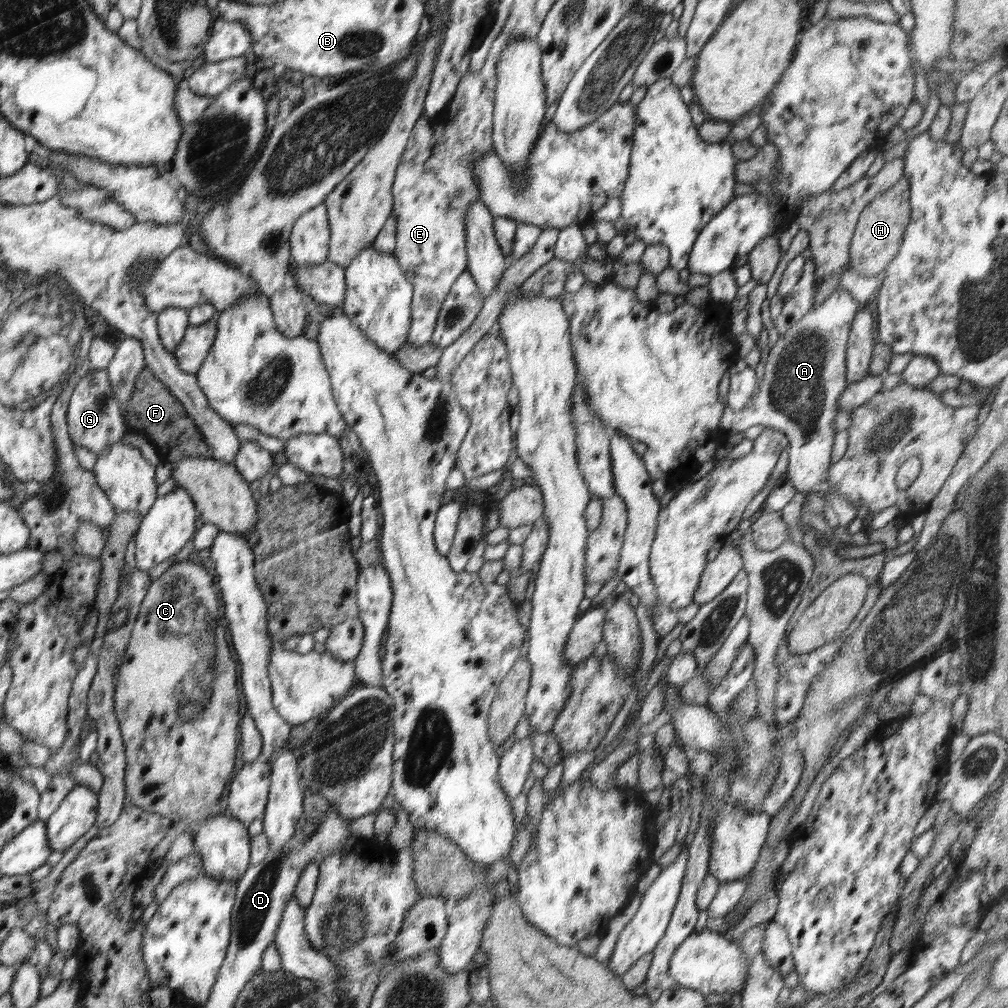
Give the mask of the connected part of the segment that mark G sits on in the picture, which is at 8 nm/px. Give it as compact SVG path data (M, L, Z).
M105 369L91 370L76 384L67 408L67 429L73 446L84 446L97 455L125 436L126 422L121 403Z

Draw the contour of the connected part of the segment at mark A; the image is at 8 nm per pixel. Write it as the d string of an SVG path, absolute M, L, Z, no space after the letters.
M840 286L822 304L812 306L795 326L789 328L784 336L778 337L776 344L770 349L768 359L761 364L760 386L751 403L739 412L726 409L720 421L721 428L725 428L732 435L756 425L783 432L789 440L787 475L794 485L795 492L804 492L808 495L822 494L822 498L826 500L824 520L832 528L844 526L846 530L855 519L857 508L851 505L851 502L845 501L825 480L831 465L830 454L836 434L833 424L837 413L836 401L848 385L845 377L847 340L852 321L860 306L861 304Z

